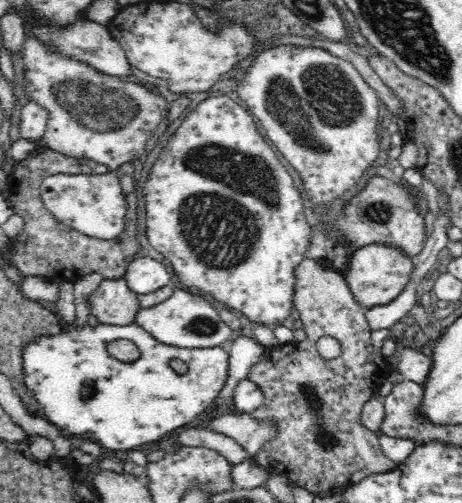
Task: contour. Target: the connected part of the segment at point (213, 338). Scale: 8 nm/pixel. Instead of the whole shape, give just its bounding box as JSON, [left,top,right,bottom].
[132,290,235,349]

